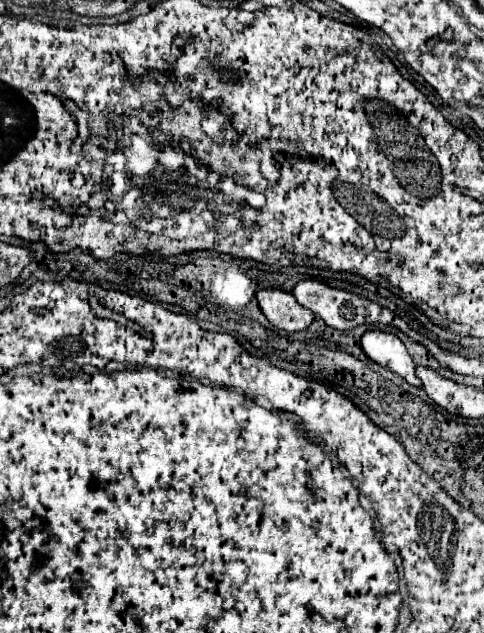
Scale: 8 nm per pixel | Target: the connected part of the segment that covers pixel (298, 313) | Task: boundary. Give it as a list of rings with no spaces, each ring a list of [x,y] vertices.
[[[260,290],[256,294],[258,306],[264,316],[280,330],[300,332],[314,322],[308,308],[300,308],[296,298],[282,290]]]

